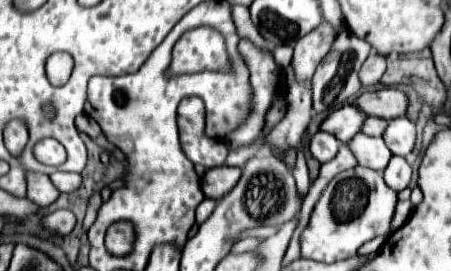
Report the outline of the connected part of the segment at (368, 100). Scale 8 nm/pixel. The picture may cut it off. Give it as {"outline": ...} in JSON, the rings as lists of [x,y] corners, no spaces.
{"outline":[[[382,88],[376,92],[364,92],[356,100],[358,108],[368,116],[378,116],[384,120],[394,120],[404,116],[408,110],[408,94],[396,88]]]}

